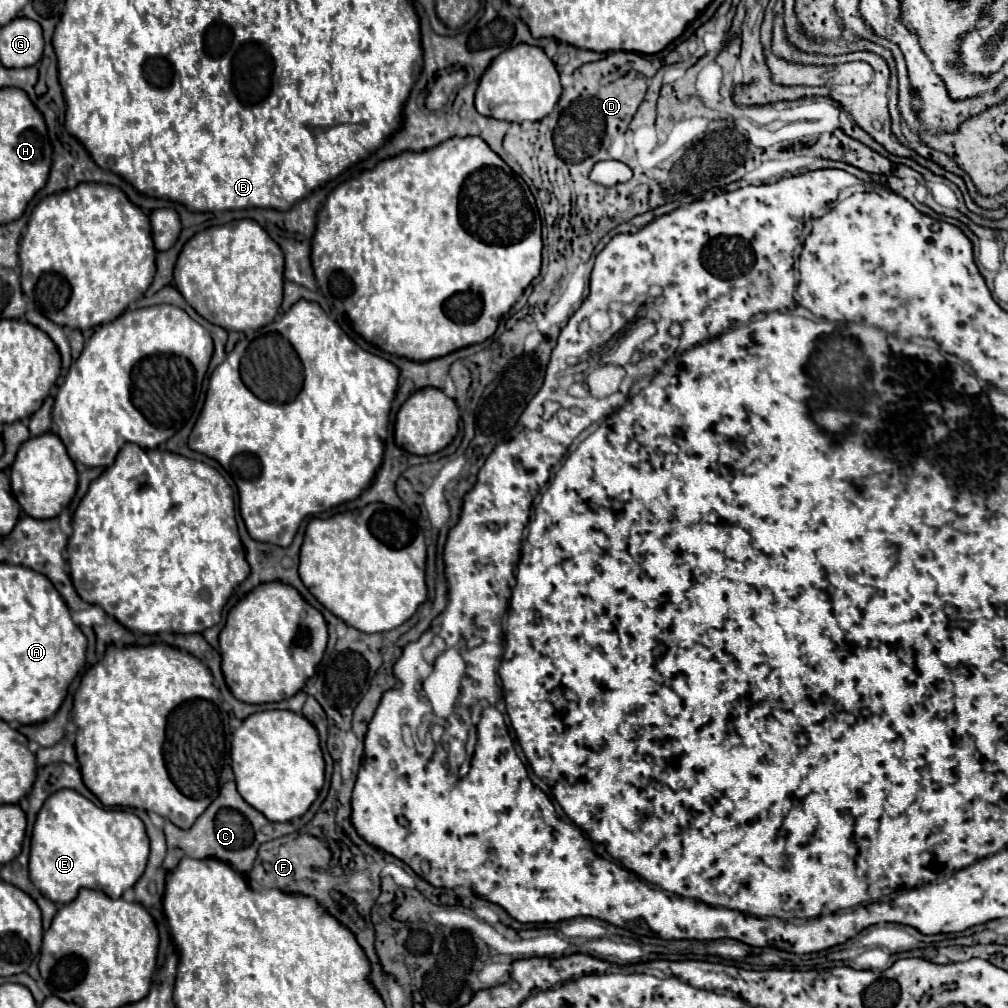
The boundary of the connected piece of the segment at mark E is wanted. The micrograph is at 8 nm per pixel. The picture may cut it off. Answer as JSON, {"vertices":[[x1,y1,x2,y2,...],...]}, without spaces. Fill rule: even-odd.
{"vertices":[[75,790,49,796,37,814,31,836,29,876,35,888,51,902,67,904,81,888,101,890,119,898,145,872,149,858,149,836,141,818,133,812,95,806]]}

